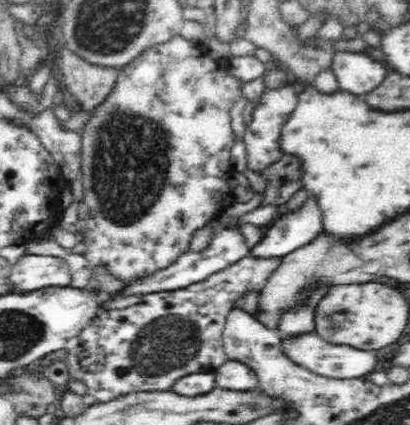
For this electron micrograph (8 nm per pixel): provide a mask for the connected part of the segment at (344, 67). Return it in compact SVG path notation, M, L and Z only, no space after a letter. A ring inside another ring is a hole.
M336 51L331 59L330 71L336 76L339 92L363 98L369 95L385 78L386 69L380 61L371 59L365 52Z

